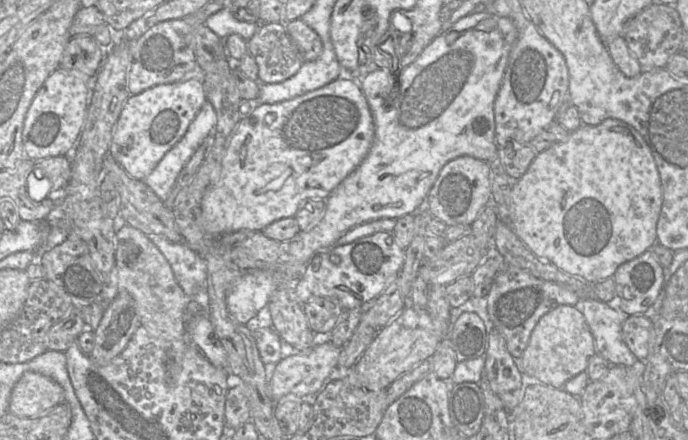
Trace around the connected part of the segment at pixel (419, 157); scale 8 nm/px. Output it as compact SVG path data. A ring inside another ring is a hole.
M487 12L471 13L437 35L419 57L399 73L383 69L359 79L372 113L374 138L362 162L325 199L326 211L320 223L296 236L304 246L300 261L308 264L316 253L336 246L342 235L359 224L385 218L398 219L417 212L448 161L459 156L472 156L488 163L499 156L494 102L517 38L518 30L511 19ZM486 18L495 20L496 28L491 32L477 30L476 26Z

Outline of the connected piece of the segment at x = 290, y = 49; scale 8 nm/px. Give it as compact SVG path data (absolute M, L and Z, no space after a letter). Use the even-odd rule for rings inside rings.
M260 23L247 45L248 53L258 65L259 83L281 83L295 75L304 62L298 47L287 33L285 23Z

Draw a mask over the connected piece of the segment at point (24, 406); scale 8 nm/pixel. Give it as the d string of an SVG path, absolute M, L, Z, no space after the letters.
M26 371L12 389L8 412L19 417L38 417L63 402L64 390L57 382Z

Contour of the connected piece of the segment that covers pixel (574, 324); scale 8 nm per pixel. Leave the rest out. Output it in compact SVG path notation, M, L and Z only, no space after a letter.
M558 305L539 319L517 361L521 373L554 388L563 388L568 380L587 370L589 358L595 353L595 341L583 313L576 306Z

